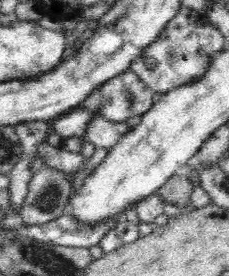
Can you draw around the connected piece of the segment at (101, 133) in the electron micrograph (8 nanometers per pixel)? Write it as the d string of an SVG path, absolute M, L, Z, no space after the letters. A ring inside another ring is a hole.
M97 114L82 137L85 141L93 143L95 148L103 147L103 149L110 150L130 129L126 122L115 123Z

